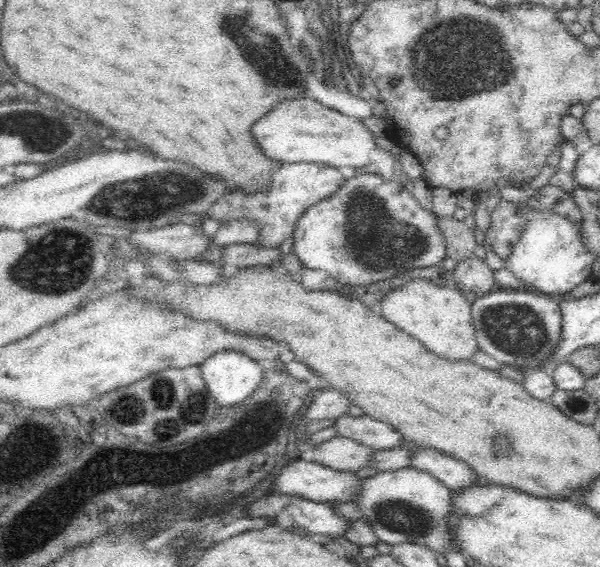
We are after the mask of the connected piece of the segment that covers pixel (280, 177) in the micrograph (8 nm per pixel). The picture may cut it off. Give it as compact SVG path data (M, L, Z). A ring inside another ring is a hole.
M299 162L298 164L284 164L280 166L271 177L268 189L257 189L254 193L232 191L222 200L214 203L205 213L204 217L221 221L221 226L228 222L249 220L257 225L259 237L254 244L258 247L278 247L281 242L291 237L300 214L320 200L331 196L344 184L344 176L326 164Z

